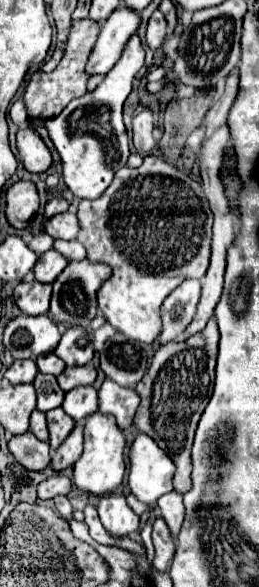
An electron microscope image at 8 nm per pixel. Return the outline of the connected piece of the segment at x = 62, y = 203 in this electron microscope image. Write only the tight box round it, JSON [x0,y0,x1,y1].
[44,197,70,219]

